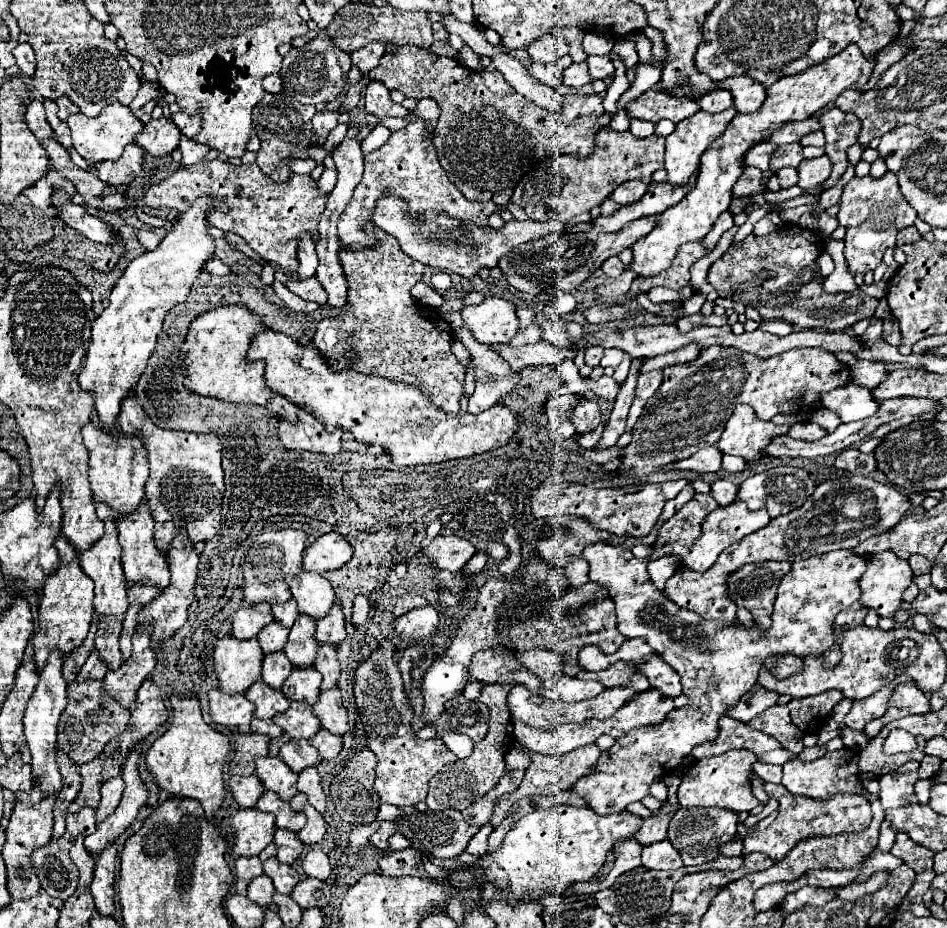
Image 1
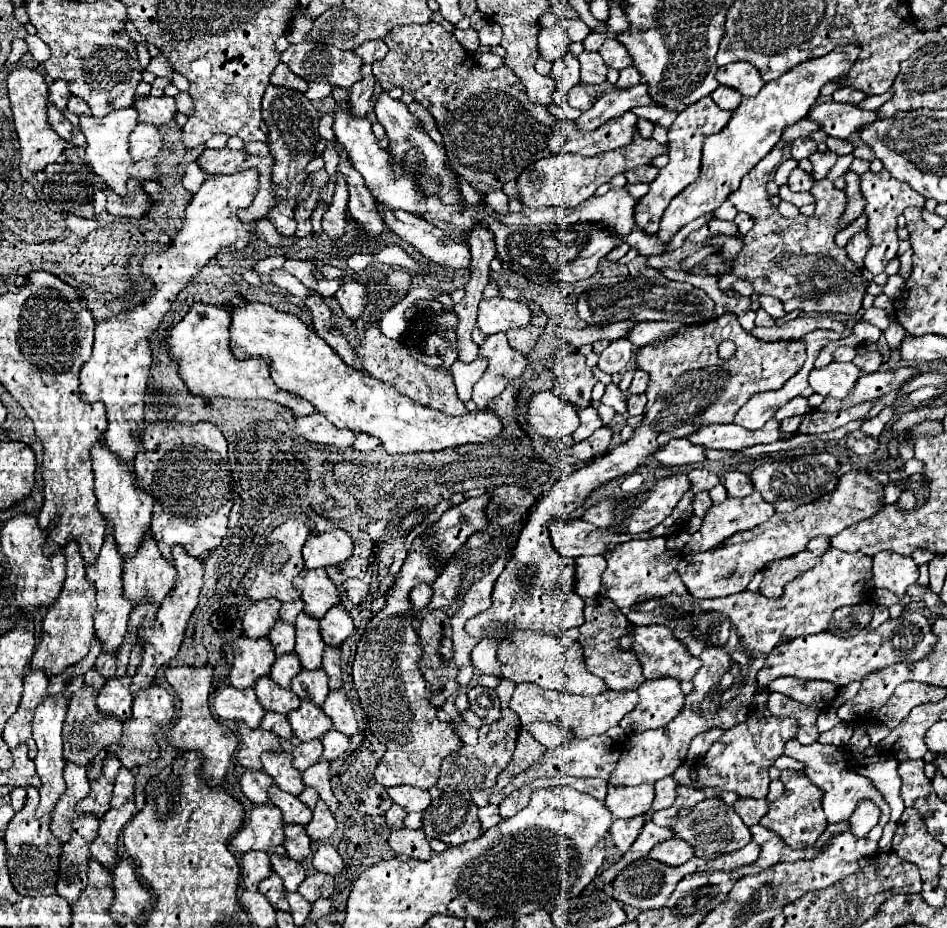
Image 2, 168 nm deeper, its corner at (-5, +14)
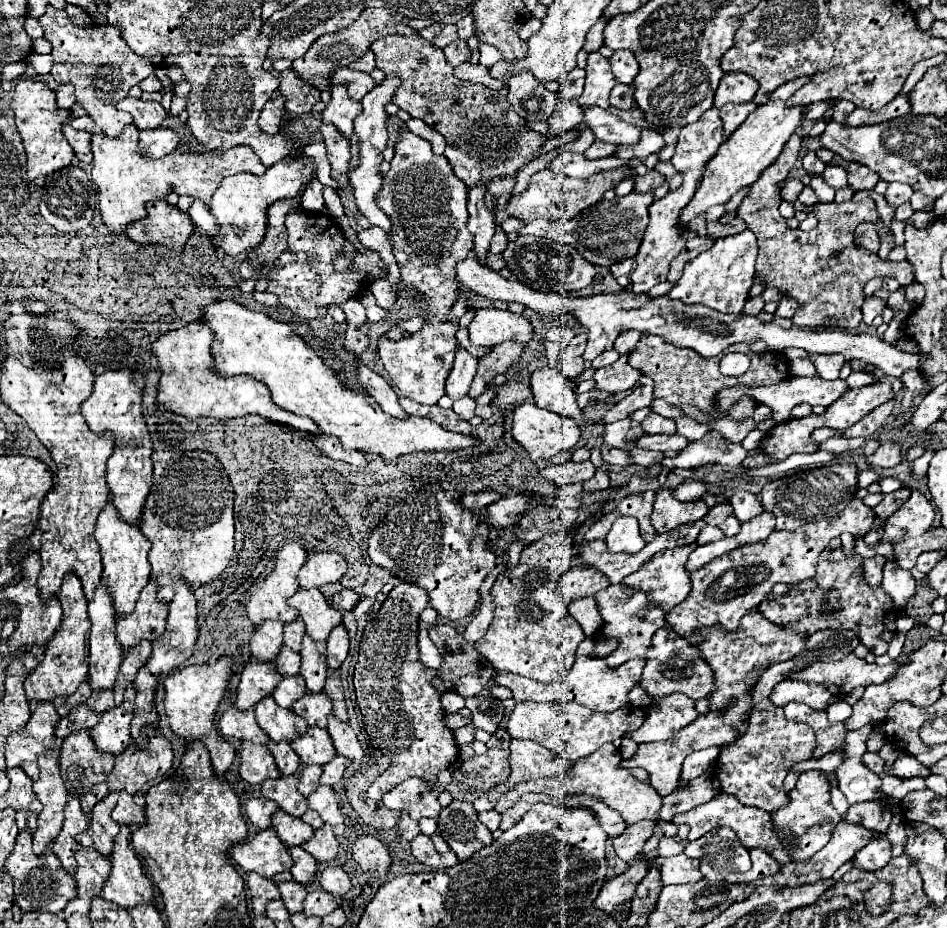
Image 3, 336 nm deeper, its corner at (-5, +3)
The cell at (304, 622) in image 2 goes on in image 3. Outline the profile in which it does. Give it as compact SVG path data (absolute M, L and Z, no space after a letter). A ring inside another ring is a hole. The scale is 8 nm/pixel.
M304 637L302 641L302 667L300 675L306 679L306 687L312 693L322 691L324 681L328 677L328 665L326 665L326 641L312 641L312 637Z

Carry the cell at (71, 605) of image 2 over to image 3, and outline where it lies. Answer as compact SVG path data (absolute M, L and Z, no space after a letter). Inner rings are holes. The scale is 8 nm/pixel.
M74 573L64 575L58 599L64 609L62 623L54 633L52 641L46 645L42 663L24 681L28 701L52 701L58 695L72 695L88 675L88 629L90 629L88 601L82 593L82 581L76 579Z

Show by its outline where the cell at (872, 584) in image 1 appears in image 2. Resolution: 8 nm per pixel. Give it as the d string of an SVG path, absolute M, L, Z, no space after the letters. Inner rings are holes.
M878 552L874 556L874 586L894 592L902 604L908 604L906 588L918 580L918 566L910 556L896 552Z

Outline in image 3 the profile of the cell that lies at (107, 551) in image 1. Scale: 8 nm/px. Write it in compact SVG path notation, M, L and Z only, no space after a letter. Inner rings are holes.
M102 583L96 587L92 603L88 603L88 615L92 621L90 629L90 673L88 681L92 689L112 689L120 663L122 663L122 645L116 637L116 609L112 609L112 595L106 591L108 587Z

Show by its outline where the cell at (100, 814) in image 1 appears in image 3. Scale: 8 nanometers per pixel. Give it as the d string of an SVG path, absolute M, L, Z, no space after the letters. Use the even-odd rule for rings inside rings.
M120 793L120 799L112 811L112 819L116 823L126 823L126 825L142 825L144 823L144 807L136 805L134 795Z

